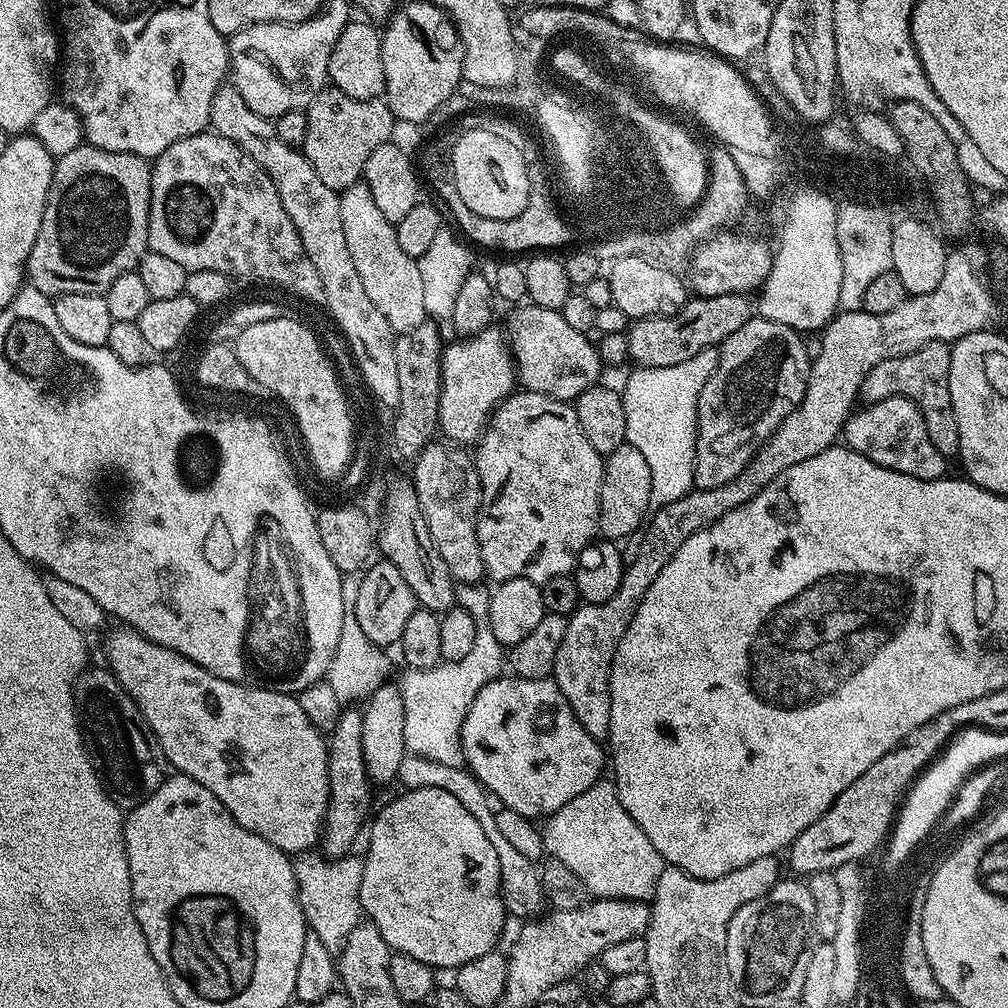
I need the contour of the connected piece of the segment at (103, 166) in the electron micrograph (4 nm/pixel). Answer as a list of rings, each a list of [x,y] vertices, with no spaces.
[[[81,142],[70,154],[62,154],[54,166],[46,210],[38,238],[28,255],[26,269],[31,287],[49,298],[66,294],[103,294],[118,274],[133,271],[148,247],[148,219],[152,197],[152,169],[149,161],[134,154],[122,154]]]

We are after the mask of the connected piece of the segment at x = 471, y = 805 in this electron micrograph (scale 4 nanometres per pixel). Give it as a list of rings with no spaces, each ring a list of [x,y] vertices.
[[[438,764],[432,767],[430,788],[441,788],[442,790],[446,790],[446,794],[454,794],[454,798],[458,798],[458,802],[462,802],[462,806],[466,806],[466,810],[470,810],[470,814],[474,814],[474,818],[478,822],[478,826],[482,826],[486,838],[490,838],[490,846],[494,846],[494,850],[498,854],[500,896],[504,900],[505,913],[507,913],[509,917],[539,917],[546,908],[543,888],[540,885],[540,872],[533,860],[525,858],[525,856],[515,849],[515,847],[507,841],[506,837],[499,832],[496,812],[494,808],[488,805],[488,800],[490,801],[488,789],[468,771],[467,767]]]

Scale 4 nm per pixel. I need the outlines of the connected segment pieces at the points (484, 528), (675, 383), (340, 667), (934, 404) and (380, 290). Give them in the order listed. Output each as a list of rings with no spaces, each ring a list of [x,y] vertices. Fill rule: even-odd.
[[[516,390],[493,410],[492,417],[489,418],[488,425],[484,427],[484,431],[474,448],[474,463],[480,479],[480,490],[487,496],[487,499],[481,503],[476,524],[478,546],[481,548],[482,562],[488,580],[490,578],[492,582],[499,582],[514,578],[526,578],[535,584],[544,585],[555,581],[557,578],[567,577],[564,575],[567,572],[569,575],[575,569],[582,550],[586,545],[593,543],[600,527],[600,495],[602,494],[604,462],[605,457],[601,456],[598,450],[594,450],[594,446],[590,446],[589,440],[586,439],[586,434],[582,434],[582,426],[578,426],[578,414],[571,403],[555,400],[537,392]]]
[[[707,348],[702,350],[702,354],[694,354],[694,358],[688,359],[687,362],[678,362],[678,366],[658,366],[657,368],[637,367],[636,372],[632,372],[628,376],[628,381],[622,387],[622,395],[624,397],[624,409],[626,410],[626,441],[634,445],[642,458],[646,458],[646,463],[650,465],[650,502],[653,506],[669,504],[670,502],[678,502],[678,498],[682,498],[687,492],[693,491],[696,475],[694,474],[694,466],[696,465],[696,411],[698,410],[698,398],[702,386],[706,386],[706,382],[710,378],[710,374],[714,374],[714,370],[718,366],[719,351],[716,348]]]
[[[350,572],[343,577],[342,602],[348,611],[345,611],[342,618],[342,634],[338,638],[338,650],[330,662],[330,670],[326,677],[326,681],[334,688],[334,693],[340,702],[360,702],[356,700],[364,699],[367,701],[389,679],[389,653],[374,642],[370,642],[370,638],[366,638],[366,630],[362,630],[358,618],[350,611],[354,602],[358,602],[360,578],[360,572]]]
[[[935,340],[926,346],[922,346],[918,350],[914,350],[910,354],[902,354],[898,358],[886,358],[886,362],[878,362],[878,366],[874,366],[874,370],[870,370],[870,374],[866,374],[866,378],[860,387],[859,395],[859,399],[863,401],[864,404],[882,402],[882,398],[890,398],[891,396],[901,396],[910,402],[914,402],[914,406],[918,406],[918,410],[926,422],[926,430],[930,434],[930,442],[934,442],[936,449],[938,449],[945,458],[960,455],[958,418],[954,418],[954,402],[950,402],[951,353],[952,349],[945,341]]]
[[[361,182],[340,193],[340,213],[342,234],[346,234],[346,246],[350,246],[350,258],[354,258],[358,278],[362,278],[366,295],[374,306],[378,306],[378,310],[382,310],[382,318],[390,322],[393,333],[414,330],[414,326],[425,323],[428,311],[422,295],[422,274],[418,274],[417,260],[399,248],[396,226],[382,218],[367,184]]]

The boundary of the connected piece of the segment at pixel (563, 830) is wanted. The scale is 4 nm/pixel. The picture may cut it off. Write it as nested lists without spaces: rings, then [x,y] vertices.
[[[597,782],[543,821],[544,851],[576,873],[593,897],[602,900],[651,901],[658,878],[665,868],[663,858],[646,838],[642,826],[626,814],[615,783]]]

